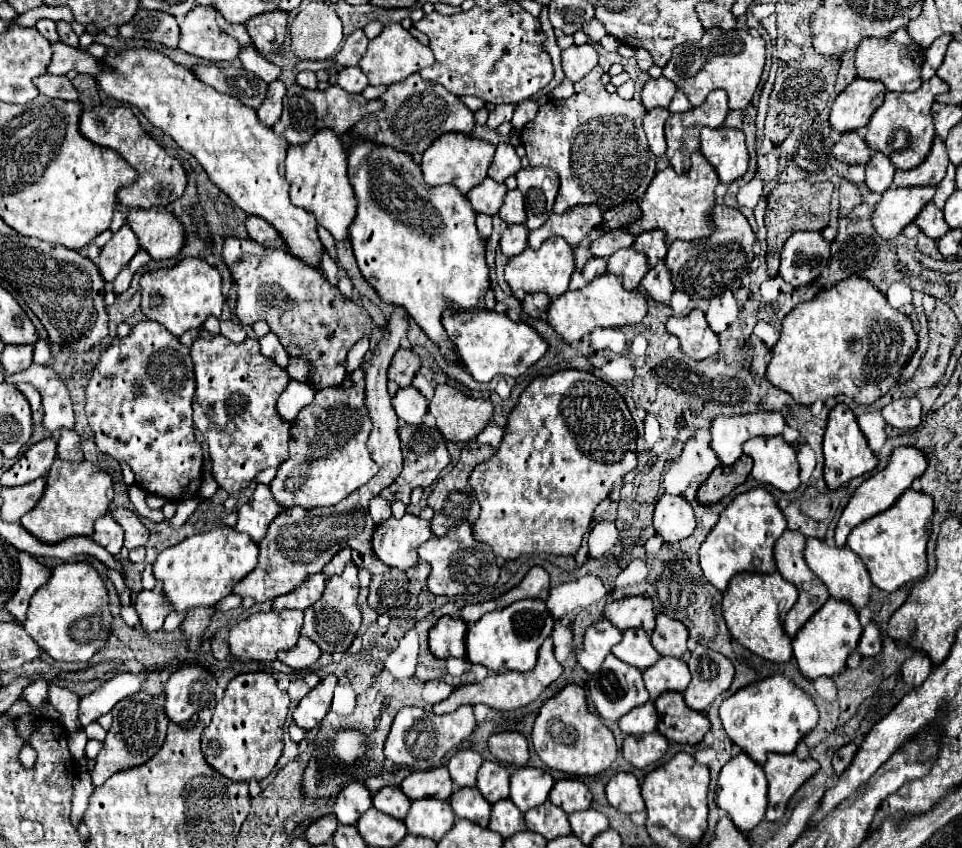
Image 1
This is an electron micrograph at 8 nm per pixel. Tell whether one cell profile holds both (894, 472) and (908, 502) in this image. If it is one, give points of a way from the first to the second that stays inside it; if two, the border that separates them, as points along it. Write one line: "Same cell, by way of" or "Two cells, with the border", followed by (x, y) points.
Two cells, with the border (846, 546), (849, 533), (859, 523), (863, 523), (863, 521), (892, 507), (898, 502), (899, 497), (907, 489), (911, 488)

